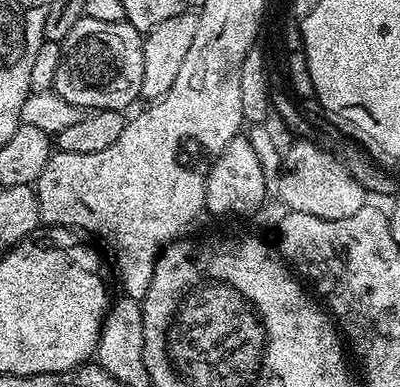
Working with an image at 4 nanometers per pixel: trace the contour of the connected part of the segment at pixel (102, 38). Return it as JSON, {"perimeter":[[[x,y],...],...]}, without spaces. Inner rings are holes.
{"perimeter":[[[82,18],[76,22],[74,29],[66,33],[66,37],[60,44],[60,60],[58,61],[58,73],[54,77],[54,90],[56,94],[62,97],[62,101],[70,101],[70,105],[81,109],[93,111],[124,111],[128,109],[135,99],[141,98],[140,90],[142,89],[142,77],[144,76],[144,35],[134,25],[127,21],[119,23],[118,21],[94,21],[93,19]]]}

